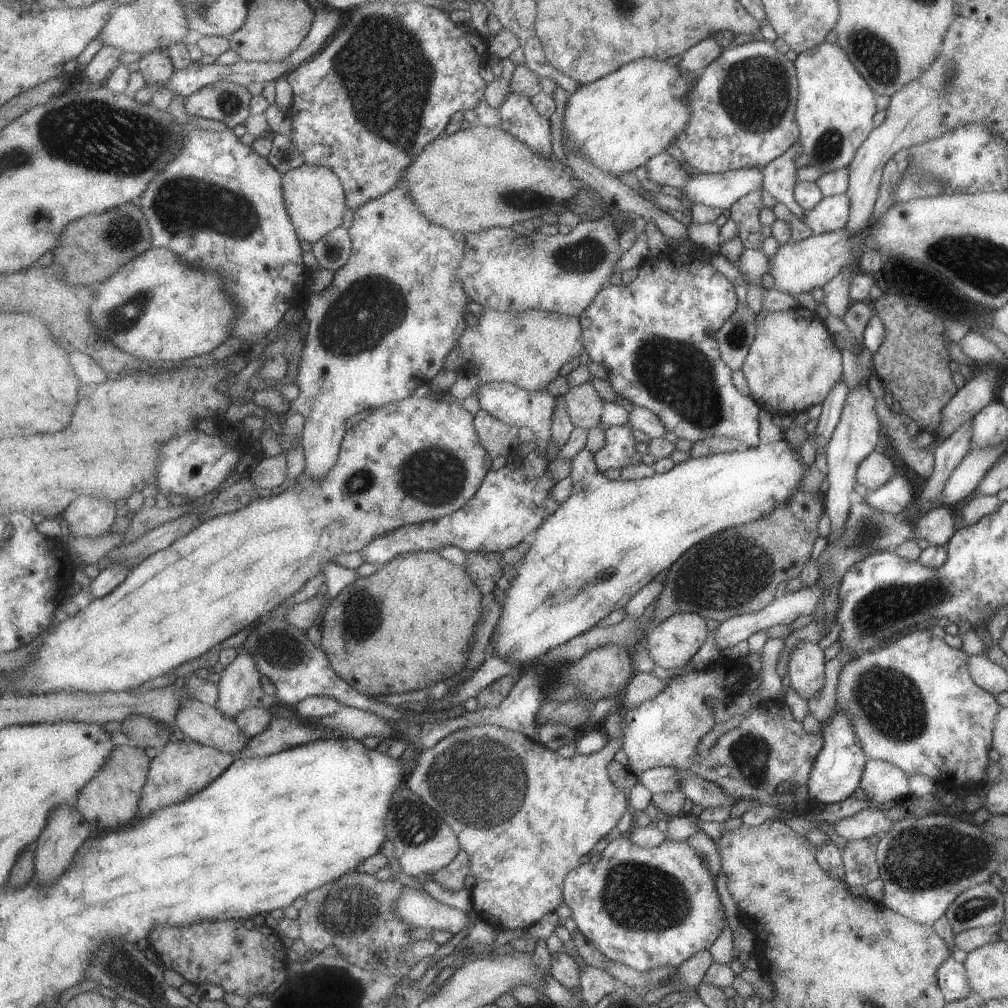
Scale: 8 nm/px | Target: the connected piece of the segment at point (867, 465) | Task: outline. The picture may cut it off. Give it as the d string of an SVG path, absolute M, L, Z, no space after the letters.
M879 450L872 451L858 467L856 480L858 484L863 484L868 490L882 488L886 482L890 482L895 475L896 467L893 460L885 456Z

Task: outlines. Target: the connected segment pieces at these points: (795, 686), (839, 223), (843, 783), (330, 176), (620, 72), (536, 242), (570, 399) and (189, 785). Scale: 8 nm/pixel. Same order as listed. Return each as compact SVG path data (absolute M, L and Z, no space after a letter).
M802 642L789 657L790 687L801 698L810 700L826 684L824 650L818 643Z
M841 194L823 197L812 210L806 210L802 218L812 235L820 235L845 228L849 212L850 200Z
M836 708L836 714L823 723L821 735L823 736L824 746L816 757L814 768L810 772L808 792L810 797L818 800L819 804L836 804L836 802L842 802L849 796L853 796L860 786L868 758L860 746L860 740L856 738L856 732L850 724L848 716L840 708Z
M307 162L296 170L290 170L288 174L284 174L284 192L288 212L291 213L302 240L314 245L344 224L348 208L347 189L339 173L332 168Z
M656 58L625 64L569 95L565 139L578 144L594 166L615 177L645 166L653 156L666 151L690 122L688 94L699 76Z
M610 214L598 220L582 220L569 234L522 236L514 228L498 227L479 233L468 233L468 256L458 276L464 280L464 286L472 301L486 308L500 311L523 313L530 309L552 311L568 316L581 317L594 302L602 286L610 280L616 262L620 262L618 232L614 230Z
M588 380L582 385L572 387L567 394L567 406L577 427L590 430L601 424L604 402L592 386L592 381Z
M172 741L152 761L152 770L148 774L148 784L144 788L140 819L152 816L160 808L182 804L184 800L210 788L237 761L236 755L223 749L210 747L198 741Z

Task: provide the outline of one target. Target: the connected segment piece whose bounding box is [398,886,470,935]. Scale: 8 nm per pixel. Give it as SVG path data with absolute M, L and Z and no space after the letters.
M406 888L404 896L398 904L400 918L412 926L446 930L452 934L460 934L470 928L470 916L458 908L446 906L436 900L425 888Z

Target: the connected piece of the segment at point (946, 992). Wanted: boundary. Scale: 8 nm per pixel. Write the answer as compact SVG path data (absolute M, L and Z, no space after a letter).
M948 956L936 974L940 990L947 1002L962 1000L966 998L973 988L968 980L965 964Z

